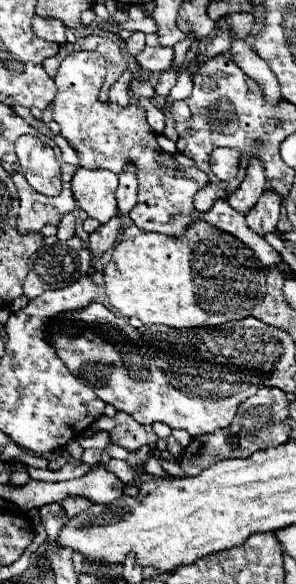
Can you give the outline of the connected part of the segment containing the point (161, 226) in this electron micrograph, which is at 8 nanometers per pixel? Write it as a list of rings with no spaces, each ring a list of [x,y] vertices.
[[[78,51],[64,57],[62,65],[58,67],[58,75],[54,77],[56,83],[56,97],[52,103],[52,117],[62,127],[62,135],[68,139],[68,143],[76,149],[80,167],[86,169],[110,169],[114,173],[122,171],[122,165],[128,161],[134,161],[140,169],[138,173],[138,203],[128,213],[128,217],[146,231],[156,231],[164,235],[184,235],[184,229],[196,221],[204,219],[218,229],[224,229],[226,233],[236,235],[244,245],[248,245],[256,257],[266,265],[276,265],[280,261],[280,255],[274,247],[266,243],[266,239],[258,233],[252,233],[252,229],[246,225],[246,217],[232,209],[226,199],[216,199],[210,211],[196,211],[194,209],[194,195],[208,185],[208,175],[198,169],[180,169],[178,163],[172,161],[172,155],[162,151],[156,143],[154,131],[150,129],[146,121],[146,111],[138,105],[132,107],[118,107],[112,103],[102,103],[98,99],[100,85],[104,83],[106,61],[96,51]]]

